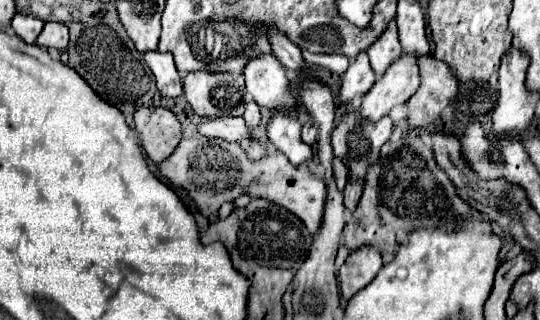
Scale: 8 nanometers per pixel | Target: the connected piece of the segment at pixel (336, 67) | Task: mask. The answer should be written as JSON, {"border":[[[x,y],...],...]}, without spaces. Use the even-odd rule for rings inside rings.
{"border":[[[302,48],[302,54],[305,60],[309,60],[313,66],[323,66],[339,76],[345,74],[345,70],[349,67],[349,61],[346,56],[341,54],[313,54]]]}

